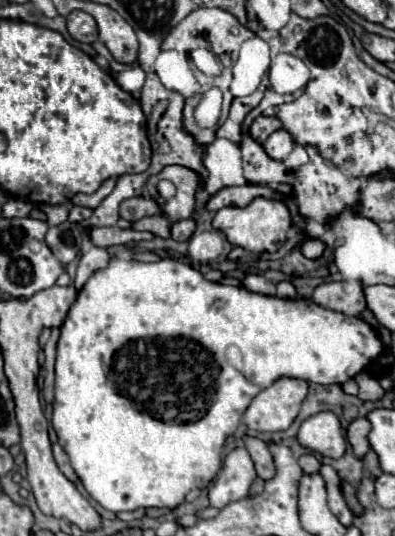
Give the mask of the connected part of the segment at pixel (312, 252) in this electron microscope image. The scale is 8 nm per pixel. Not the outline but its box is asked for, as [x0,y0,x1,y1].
[299,233,325,259]

